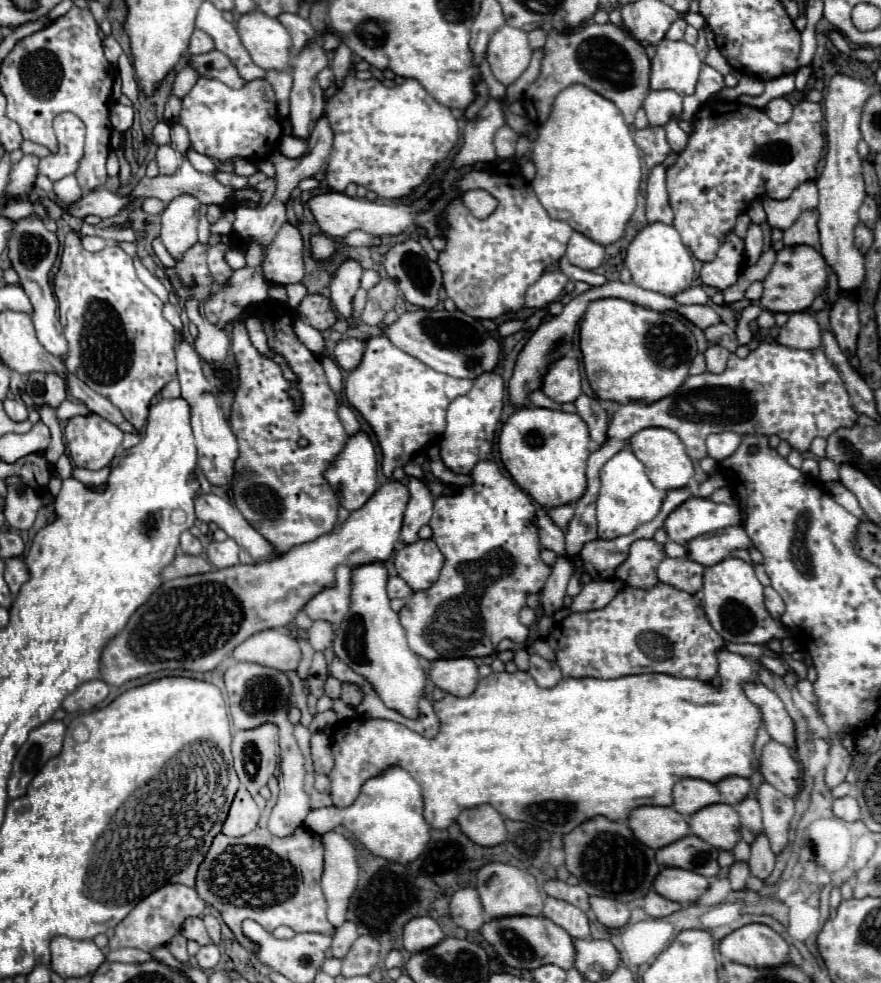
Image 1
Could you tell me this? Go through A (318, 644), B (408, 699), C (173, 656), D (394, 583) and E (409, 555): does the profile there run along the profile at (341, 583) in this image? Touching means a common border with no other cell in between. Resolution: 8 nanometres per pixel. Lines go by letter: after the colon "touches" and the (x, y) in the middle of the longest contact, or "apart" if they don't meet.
A: touches (328, 622)
B: touches (349, 602)
C: touches (329, 586)
D: apart
E: apart

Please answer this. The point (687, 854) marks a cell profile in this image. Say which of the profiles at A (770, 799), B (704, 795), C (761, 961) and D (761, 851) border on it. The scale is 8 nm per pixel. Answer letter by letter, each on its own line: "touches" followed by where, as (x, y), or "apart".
A: apart
B: apart
C: apart
D: apart

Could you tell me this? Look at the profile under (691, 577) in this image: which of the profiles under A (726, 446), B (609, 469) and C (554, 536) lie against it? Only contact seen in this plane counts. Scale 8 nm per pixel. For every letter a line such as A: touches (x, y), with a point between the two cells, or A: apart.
A: apart
B: apart
C: apart

